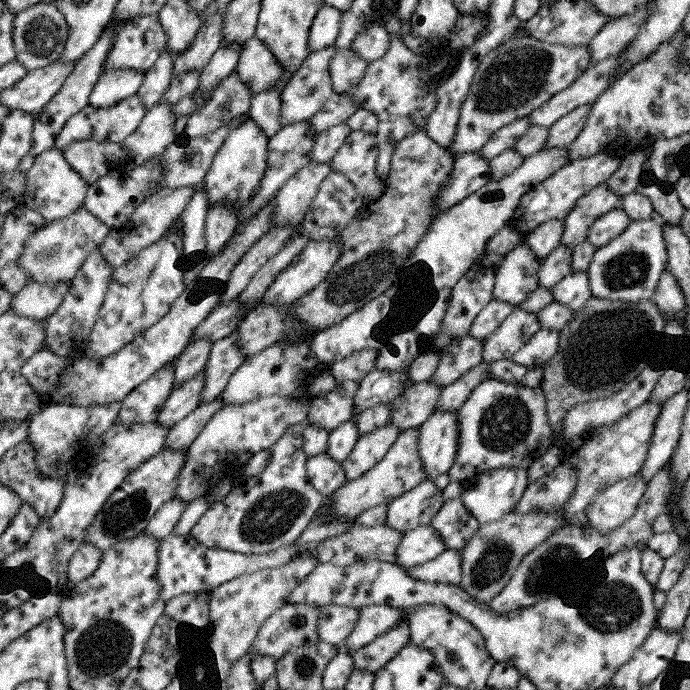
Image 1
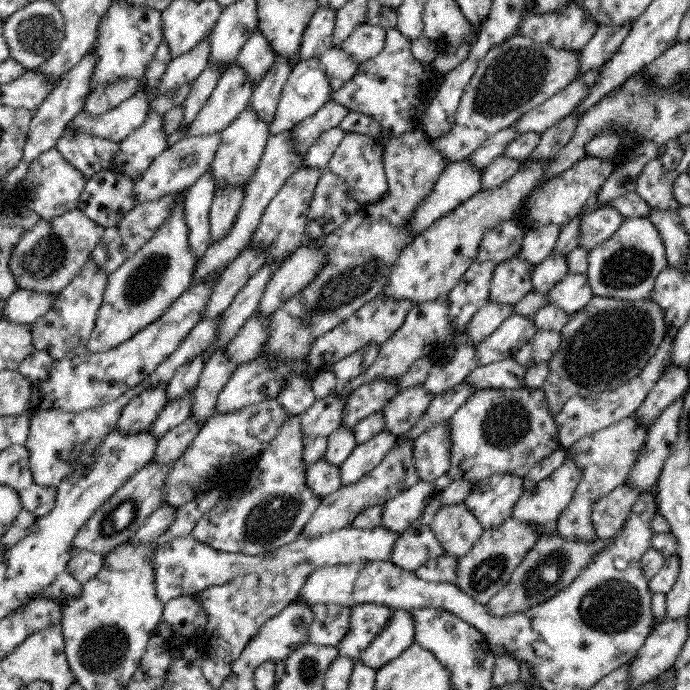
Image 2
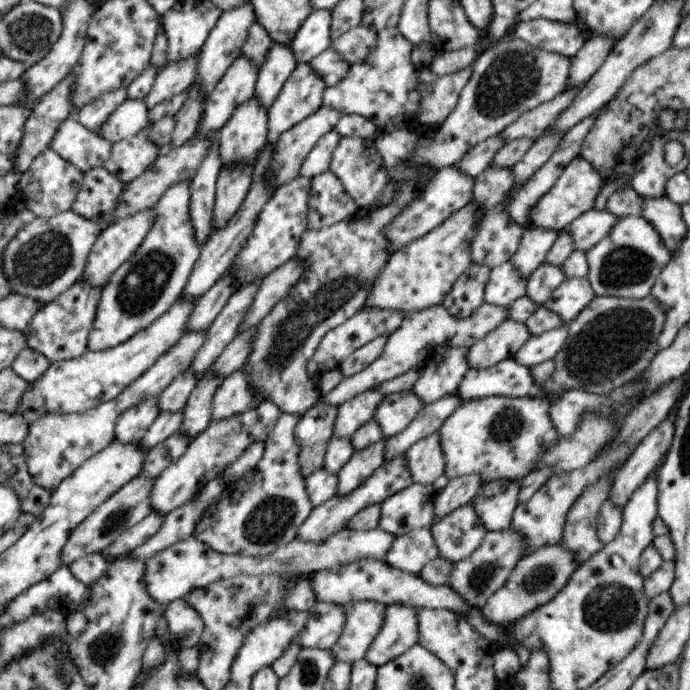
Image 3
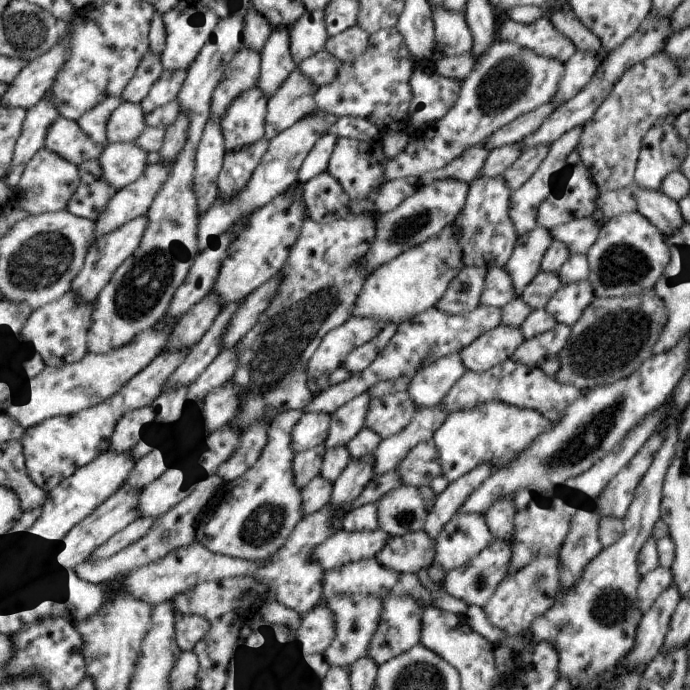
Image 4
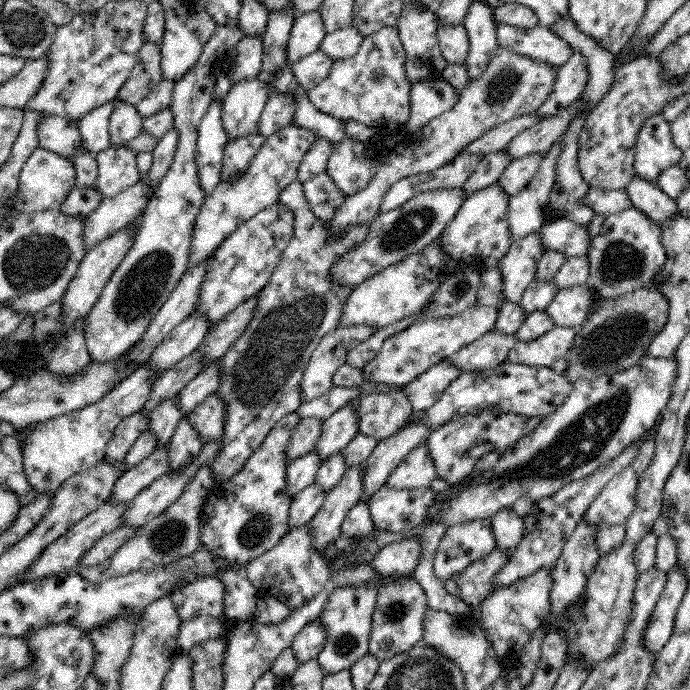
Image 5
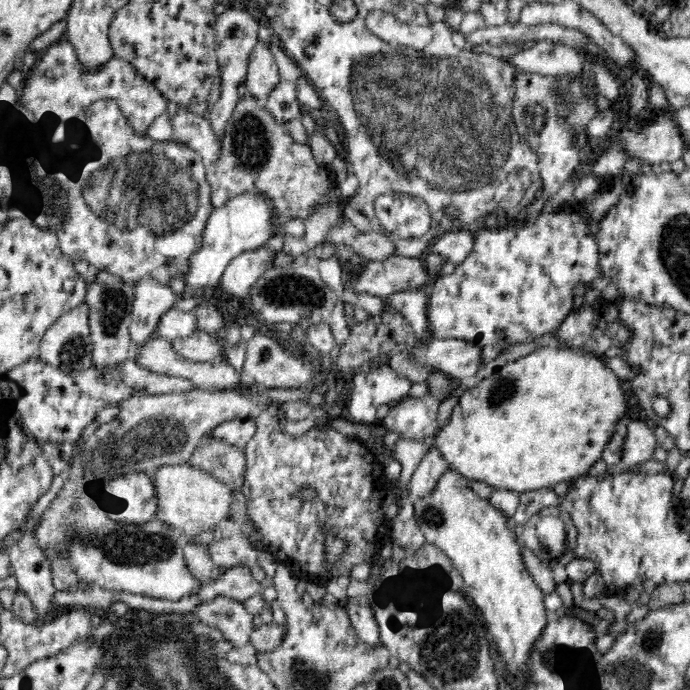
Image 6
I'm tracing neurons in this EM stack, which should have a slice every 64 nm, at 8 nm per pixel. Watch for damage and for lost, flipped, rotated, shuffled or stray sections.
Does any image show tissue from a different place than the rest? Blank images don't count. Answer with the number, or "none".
6

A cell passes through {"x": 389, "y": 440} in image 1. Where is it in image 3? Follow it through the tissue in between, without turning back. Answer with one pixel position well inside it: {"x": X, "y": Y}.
{"x": 365, "y": 463}

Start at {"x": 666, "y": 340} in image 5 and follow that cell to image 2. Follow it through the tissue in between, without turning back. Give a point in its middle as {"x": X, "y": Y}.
{"x": 678, "y": 293}

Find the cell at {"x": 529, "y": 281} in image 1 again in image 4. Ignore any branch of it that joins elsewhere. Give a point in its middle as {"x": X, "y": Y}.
{"x": 498, "y": 293}

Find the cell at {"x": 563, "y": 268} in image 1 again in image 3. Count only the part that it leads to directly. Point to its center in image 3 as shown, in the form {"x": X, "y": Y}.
{"x": 543, "y": 283}

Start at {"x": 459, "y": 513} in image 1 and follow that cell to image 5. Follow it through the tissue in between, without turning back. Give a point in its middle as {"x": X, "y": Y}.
{"x": 463, "y": 545}

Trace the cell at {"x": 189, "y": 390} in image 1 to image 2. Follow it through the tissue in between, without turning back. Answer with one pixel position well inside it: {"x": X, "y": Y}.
{"x": 175, "y": 413}

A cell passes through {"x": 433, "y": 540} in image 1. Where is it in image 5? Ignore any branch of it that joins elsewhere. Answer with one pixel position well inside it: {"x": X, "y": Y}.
{"x": 400, "y": 559}

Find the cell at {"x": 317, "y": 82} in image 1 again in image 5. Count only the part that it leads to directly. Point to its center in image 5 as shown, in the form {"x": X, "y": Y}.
{"x": 278, "y": 114}

